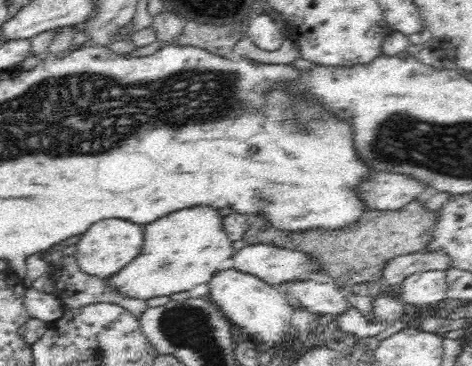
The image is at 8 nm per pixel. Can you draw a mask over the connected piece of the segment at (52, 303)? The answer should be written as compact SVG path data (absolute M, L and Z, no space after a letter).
M34 286L26 288L24 305L32 318L52 322L58 320L66 312L66 305L56 298L57 292L44 292Z

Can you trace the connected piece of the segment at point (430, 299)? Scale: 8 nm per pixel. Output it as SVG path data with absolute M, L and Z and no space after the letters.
M428 269L413 272L400 282L402 301L411 307L426 309L434 303L448 299L448 280L445 270Z

